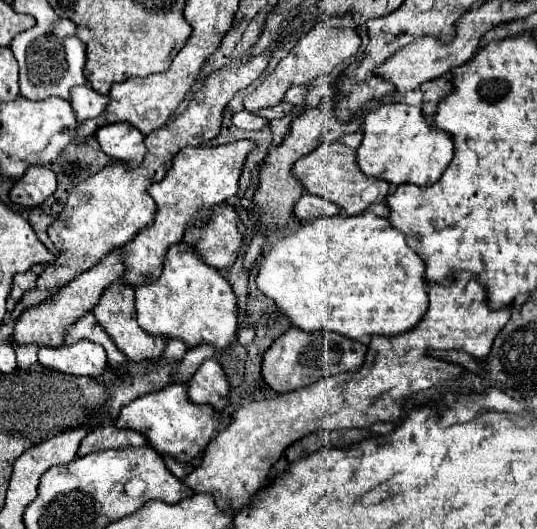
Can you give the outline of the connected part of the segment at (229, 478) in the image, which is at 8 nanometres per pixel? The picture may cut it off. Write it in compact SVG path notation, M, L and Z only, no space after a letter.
M460 272L452 284L430 284L428 298L428 310L422 322L412 330L396 336L372 336L364 364L356 372L334 374L312 386L278 394L272 400L242 406L230 426L212 438L202 464L188 474L184 482L196 494L210 492L220 508L230 506L238 512L264 488L270 468L292 442L314 430L366 428L378 420L398 422L404 402L412 394L466 374L462 366L430 356L428 348L464 350L482 360L488 356L488 350L492 350L496 334L500 334L510 318L510 308L490 310L484 304L486 290L470 272Z

